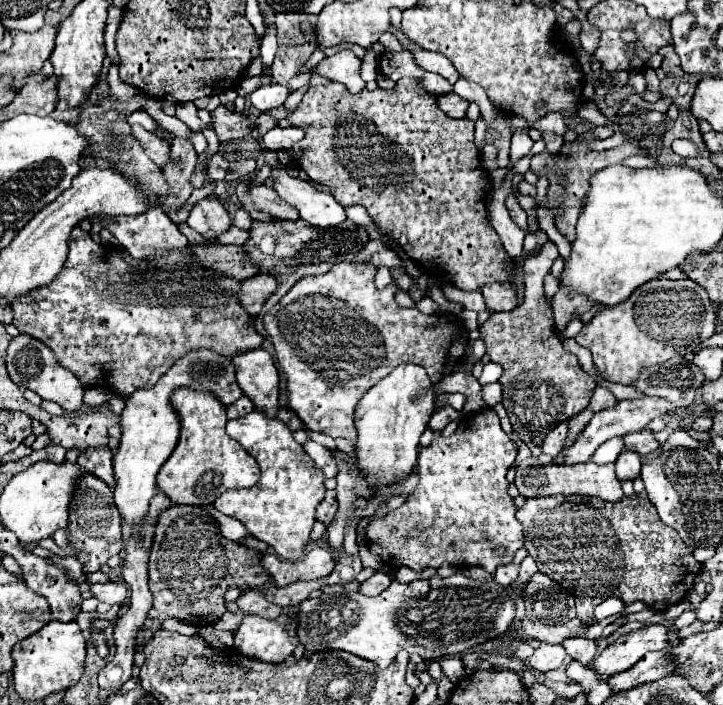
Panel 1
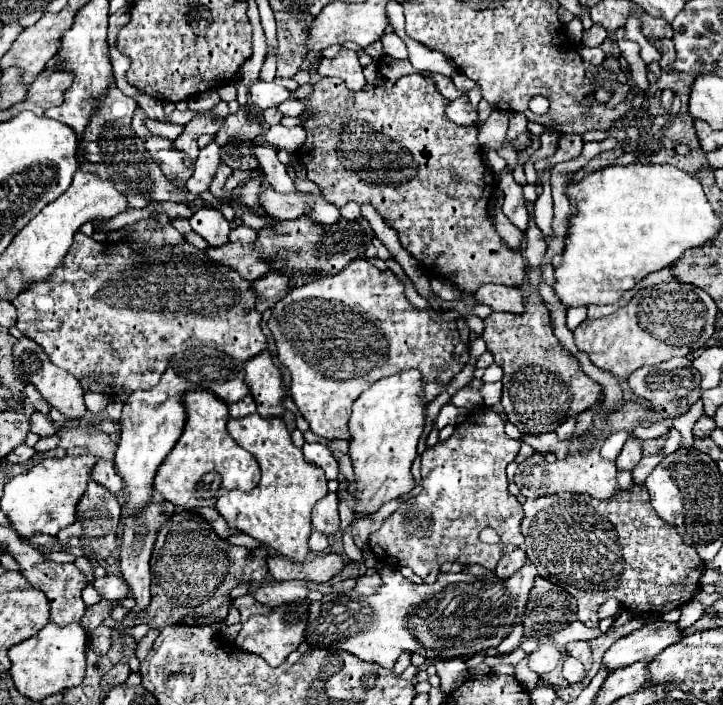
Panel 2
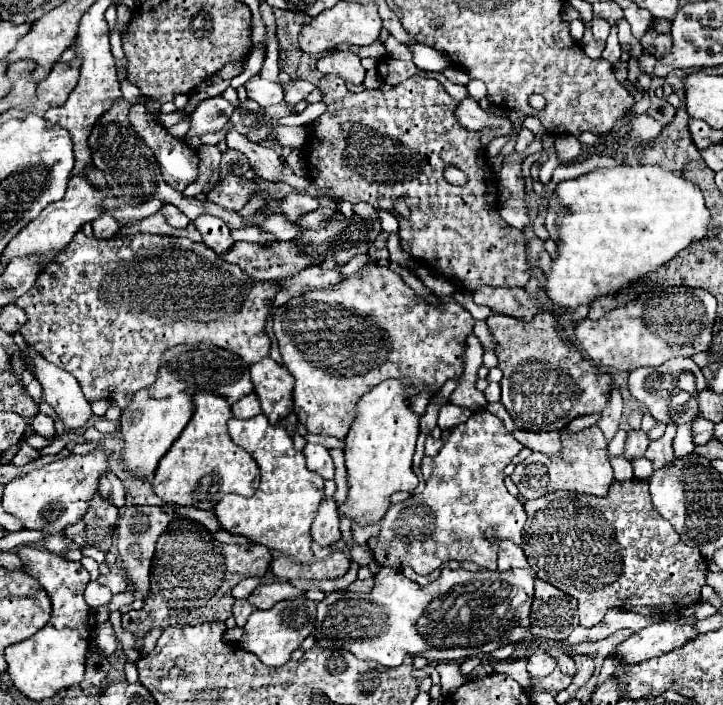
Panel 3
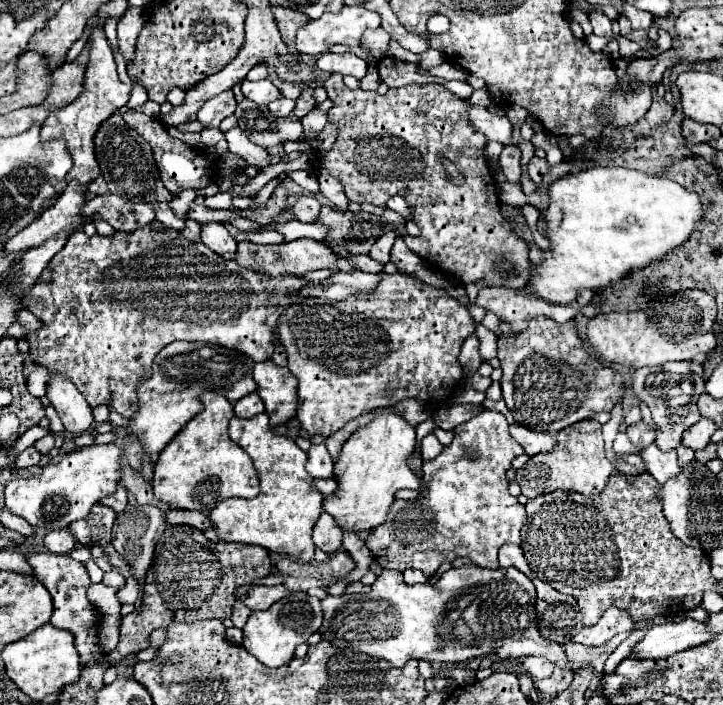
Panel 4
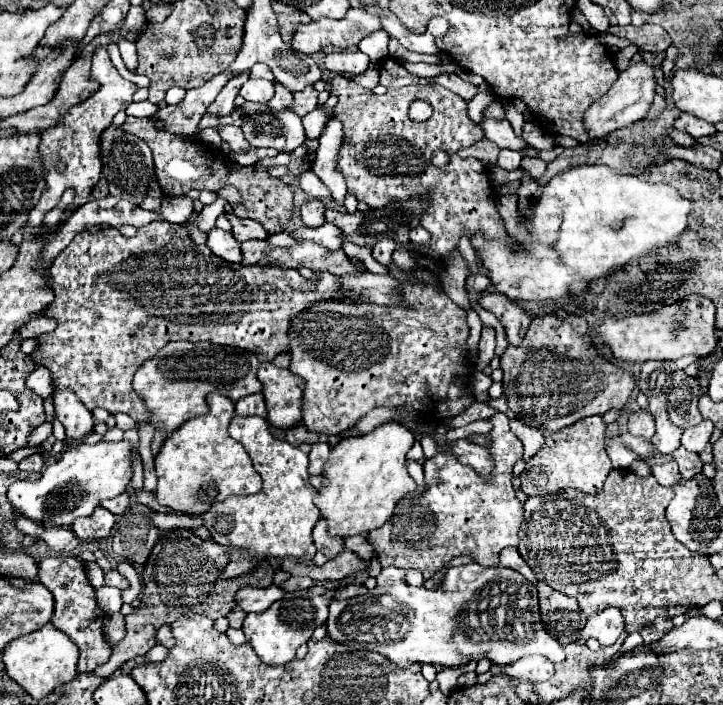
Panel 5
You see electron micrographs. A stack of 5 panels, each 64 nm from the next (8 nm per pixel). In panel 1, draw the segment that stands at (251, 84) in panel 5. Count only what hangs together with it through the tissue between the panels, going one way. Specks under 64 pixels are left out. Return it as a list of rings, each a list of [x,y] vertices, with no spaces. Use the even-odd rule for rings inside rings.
[[[264,84],[250,94],[250,102],[260,112],[266,112],[266,110],[282,106],[286,102],[288,94],[290,94],[290,90],[282,84]]]

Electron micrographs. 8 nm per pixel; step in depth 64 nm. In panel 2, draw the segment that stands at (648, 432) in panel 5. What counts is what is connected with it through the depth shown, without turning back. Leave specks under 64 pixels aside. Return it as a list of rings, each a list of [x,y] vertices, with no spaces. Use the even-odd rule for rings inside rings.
[[[630,436],[616,460],[616,466],[620,470],[634,470],[634,466],[640,462],[642,458],[642,440],[636,436]]]

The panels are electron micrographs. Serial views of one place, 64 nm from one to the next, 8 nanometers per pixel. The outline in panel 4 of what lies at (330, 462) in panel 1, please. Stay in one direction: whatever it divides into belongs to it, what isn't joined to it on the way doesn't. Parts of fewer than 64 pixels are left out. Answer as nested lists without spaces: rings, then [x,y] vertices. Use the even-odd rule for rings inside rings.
[[[312,444],[308,450],[306,470],[314,478],[332,478],[332,458],[324,444]]]

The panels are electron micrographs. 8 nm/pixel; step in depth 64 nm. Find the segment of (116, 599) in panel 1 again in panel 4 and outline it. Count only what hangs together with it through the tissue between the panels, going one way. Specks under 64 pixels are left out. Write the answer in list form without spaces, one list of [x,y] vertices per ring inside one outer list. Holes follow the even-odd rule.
[[[110,570],[108,574],[104,574],[102,584],[104,586],[112,586],[112,588],[122,588],[126,584],[126,580],[124,580],[124,576],[118,570]]]

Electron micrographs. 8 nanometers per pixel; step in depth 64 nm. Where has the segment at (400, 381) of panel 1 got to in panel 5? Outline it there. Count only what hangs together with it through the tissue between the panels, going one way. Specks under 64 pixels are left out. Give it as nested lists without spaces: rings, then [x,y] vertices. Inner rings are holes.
[[[386,422],[360,438],[342,438],[330,452],[324,466],[322,486],[314,498],[320,516],[328,522],[328,536],[350,538],[380,528],[394,512],[394,506],[416,490],[406,470],[406,454],[414,436],[398,422]]]

